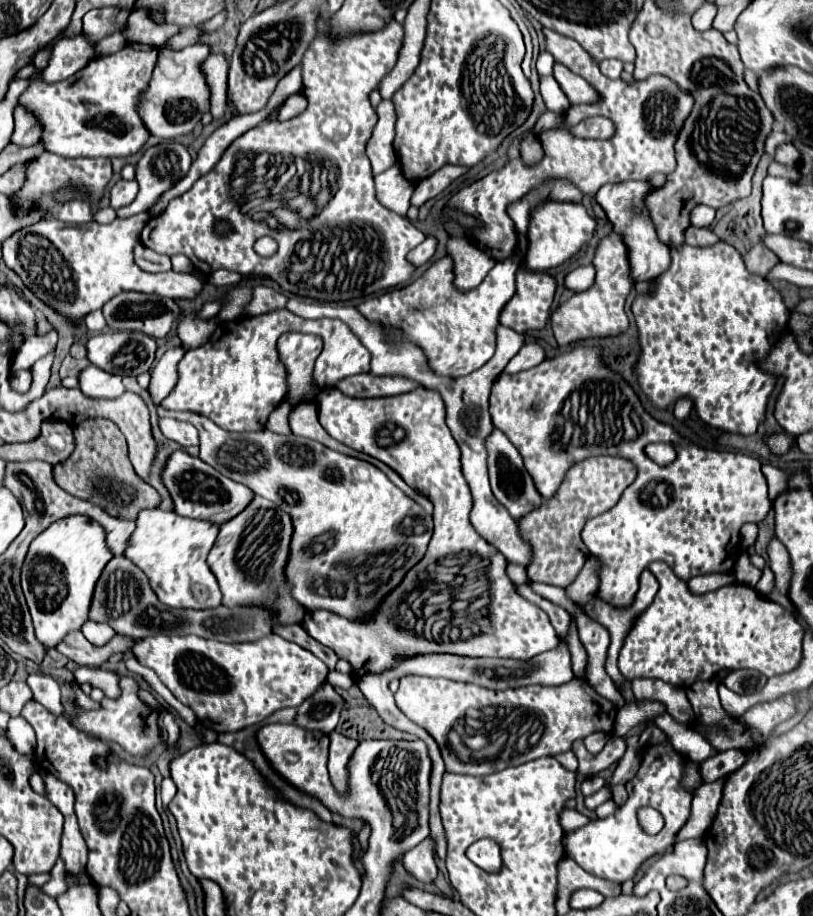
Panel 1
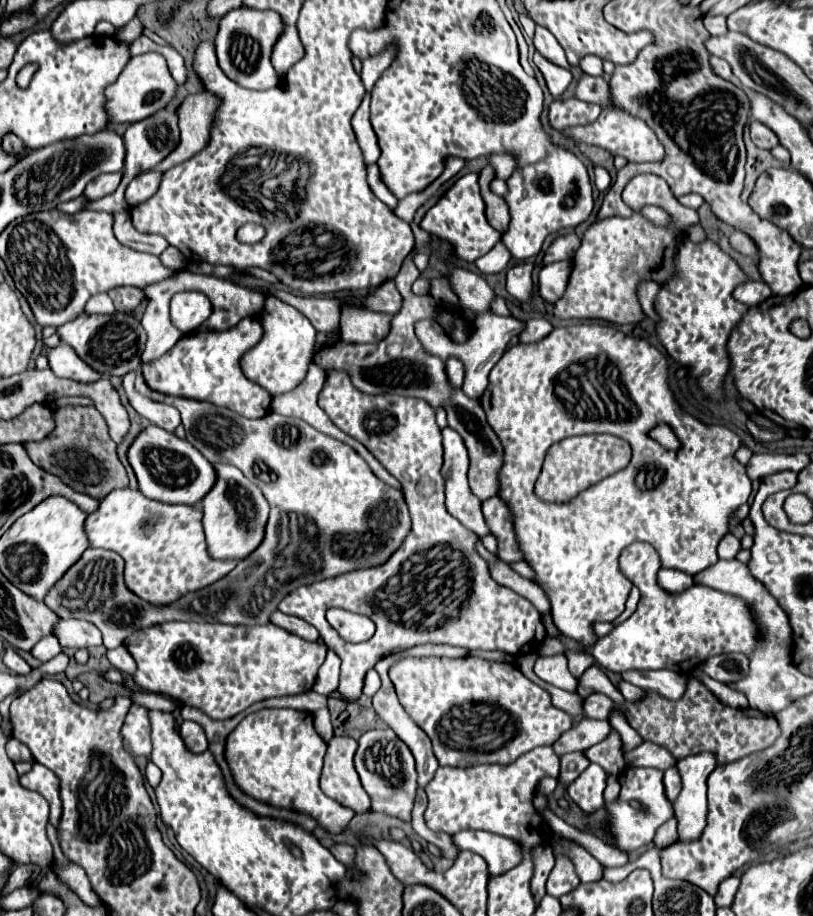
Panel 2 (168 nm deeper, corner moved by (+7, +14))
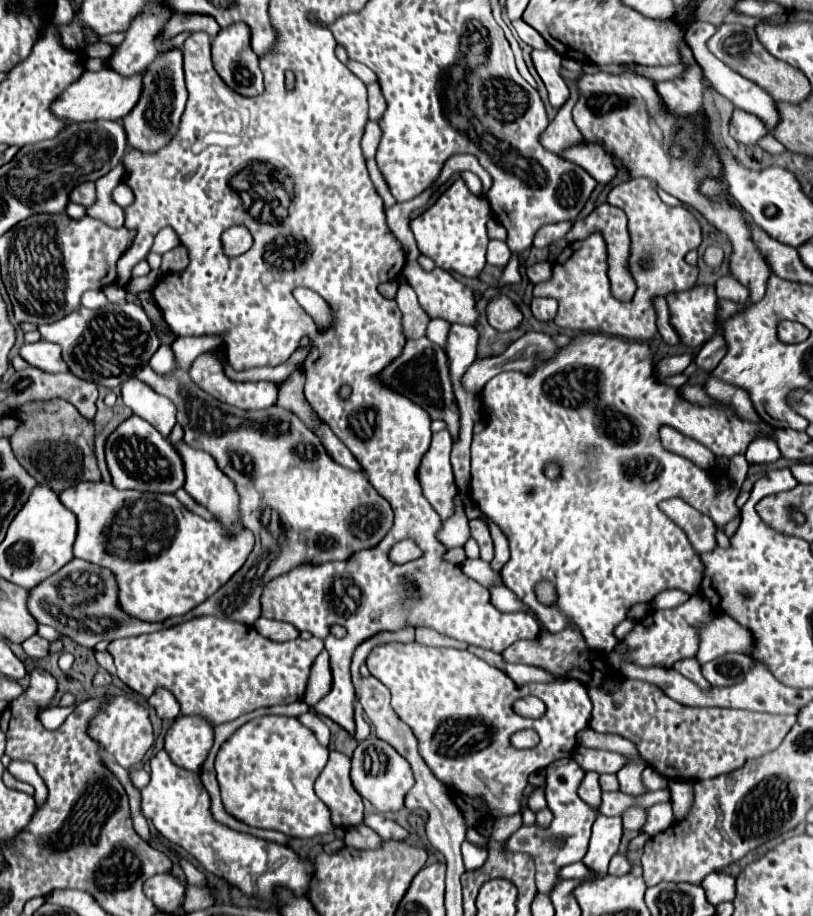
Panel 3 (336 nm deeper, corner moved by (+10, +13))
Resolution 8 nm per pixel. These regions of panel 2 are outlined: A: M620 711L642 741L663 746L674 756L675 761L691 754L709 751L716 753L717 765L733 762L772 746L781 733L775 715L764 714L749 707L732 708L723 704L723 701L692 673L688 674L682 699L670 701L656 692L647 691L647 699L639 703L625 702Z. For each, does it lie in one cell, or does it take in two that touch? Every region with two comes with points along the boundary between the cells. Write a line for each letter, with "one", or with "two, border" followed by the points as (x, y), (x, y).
A: one

